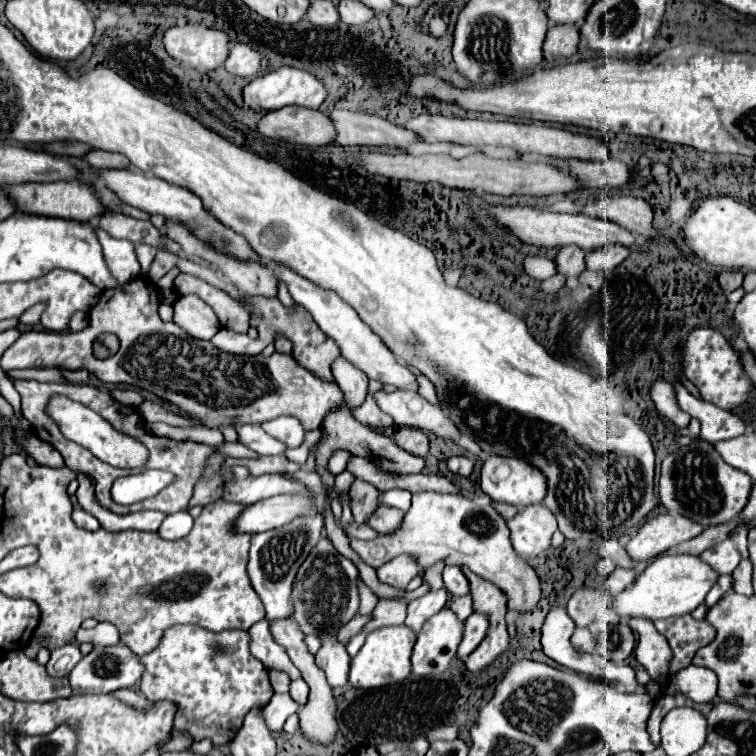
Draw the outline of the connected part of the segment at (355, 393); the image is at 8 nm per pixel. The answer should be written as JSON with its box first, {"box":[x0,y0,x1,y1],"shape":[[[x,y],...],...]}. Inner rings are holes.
{"box":[332,355,368,407],"shape":[[[338,355],[332,363],[332,375],[338,387],[344,391],[344,397],[348,399],[348,407],[360,405],[368,395],[368,377],[352,365],[346,357]]]}

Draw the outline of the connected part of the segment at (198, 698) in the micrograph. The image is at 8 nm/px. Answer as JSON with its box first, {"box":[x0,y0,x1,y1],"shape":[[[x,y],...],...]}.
{"box":[140,625,274,745],"shape":[[[192,625],[170,627],[160,647],[142,659],[146,671],[140,691],[152,701],[166,699],[174,703],[178,707],[174,729],[190,733],[194,741],[208,737],[214,745],[230,743],[240,731],[246,713],[256,707],[256,699],[272,699],[274,695],[266,667],[250,653],[248,631],[212,635]]]}

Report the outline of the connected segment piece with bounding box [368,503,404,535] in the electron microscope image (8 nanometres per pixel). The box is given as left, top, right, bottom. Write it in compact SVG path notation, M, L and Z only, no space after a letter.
M380 503L380 507L376 509L376 519L372 519L372 523L368 523L368 525L382 535L392 535L400 529L402 519L404 519L402 511L392 511Z

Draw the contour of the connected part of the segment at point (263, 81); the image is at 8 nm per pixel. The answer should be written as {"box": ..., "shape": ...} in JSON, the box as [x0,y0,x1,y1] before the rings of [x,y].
{"box":[244,67,328,113],"shape":[[[280,67],[276,71],[262,75],[262,77],[256,77],[252,83],[248,83],[244,87],[244,103],[248,107],[252,107],[254,111],[262,111],[262,113],[276,111],[286,105],[300,105],[300,107],[318,109],[324,103],[326,95],[328,95],[326,85],[316,75],[296,69],[296,67]]]}

